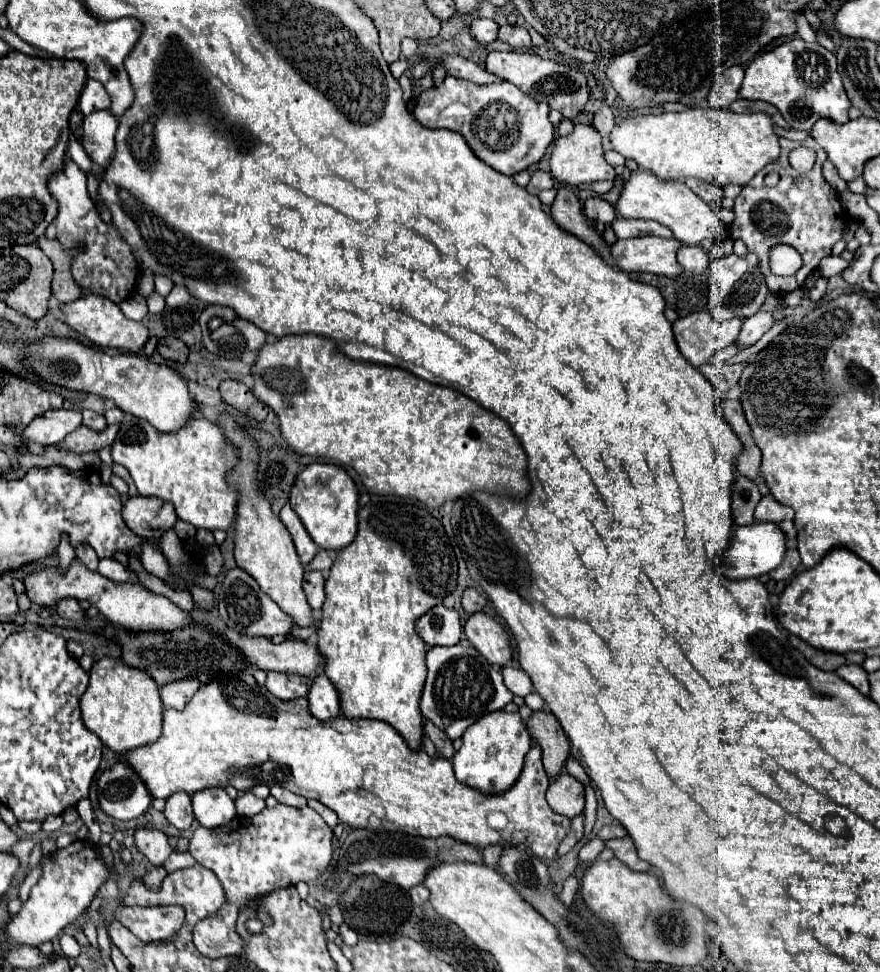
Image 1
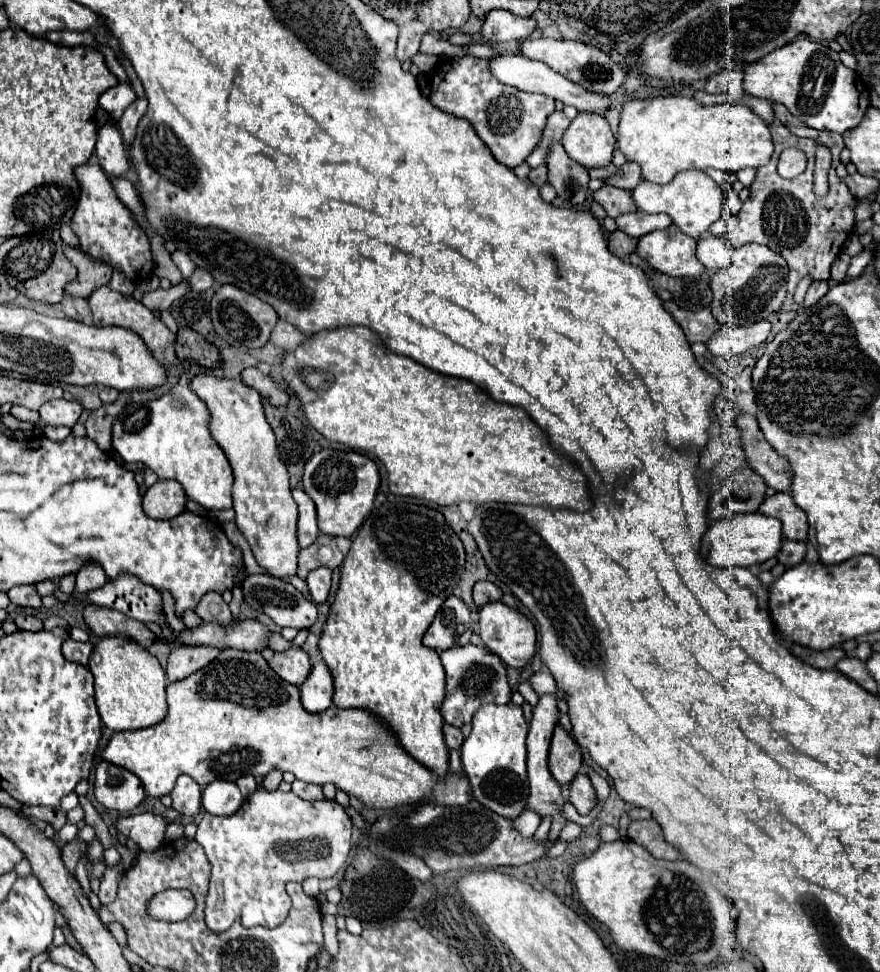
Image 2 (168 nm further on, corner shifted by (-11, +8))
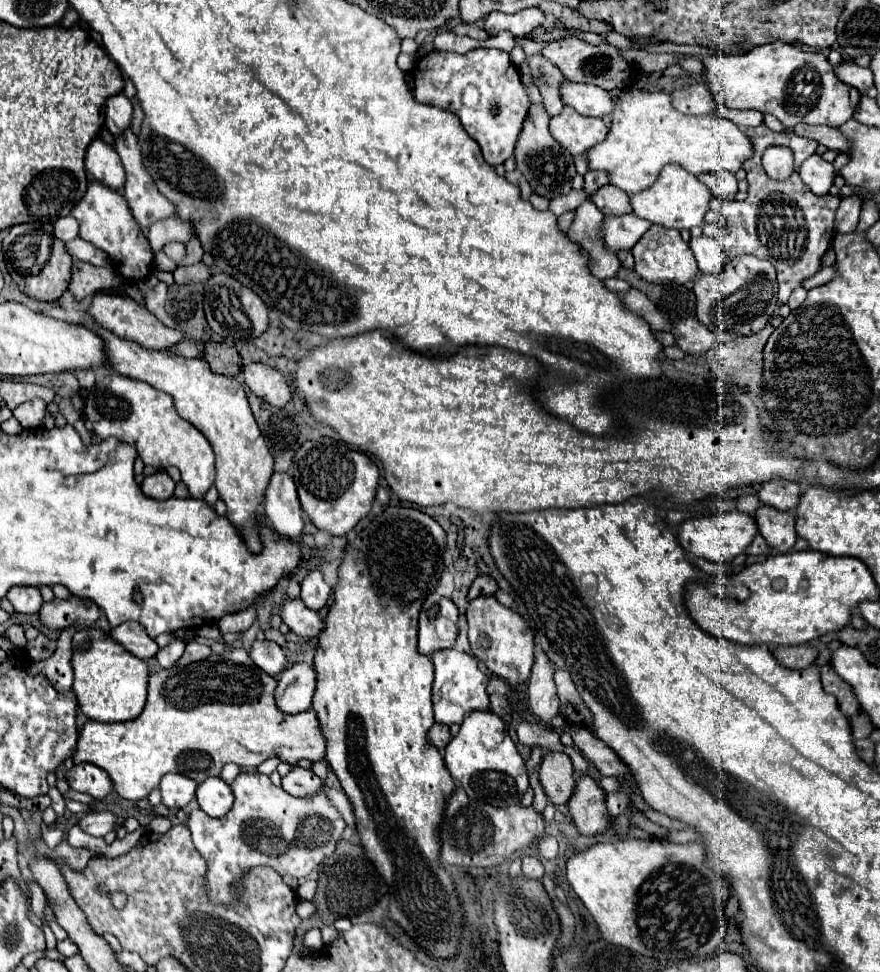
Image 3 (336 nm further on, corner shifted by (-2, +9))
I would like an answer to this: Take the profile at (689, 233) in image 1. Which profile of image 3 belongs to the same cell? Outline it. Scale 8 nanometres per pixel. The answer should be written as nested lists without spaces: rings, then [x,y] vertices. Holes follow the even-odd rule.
[[[667,164],[659,172],[659,178],[653,182],[653,186],[631,196],[631,206],[633,206],[633,214],[643,220],[649,220],[649,222],[665,226],[665,228],[689,230],[693,226],[703,224],[703,216],[709,210],[711,198],[713,198],[711,192],[693,174],[679,168],[677,164]]]

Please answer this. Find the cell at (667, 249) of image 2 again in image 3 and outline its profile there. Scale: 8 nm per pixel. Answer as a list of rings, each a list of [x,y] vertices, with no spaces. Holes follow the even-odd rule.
[[[651,226],[651,230],[647,230],[647,234],[643,234],[643,238],[633,246],[631,252],[635,256],[635,272],[647,282],[685,284],[687,280],[695,278],[697,272],[699,272],[689,244],[683,242],[679,232],[673,230],[673,228]]]

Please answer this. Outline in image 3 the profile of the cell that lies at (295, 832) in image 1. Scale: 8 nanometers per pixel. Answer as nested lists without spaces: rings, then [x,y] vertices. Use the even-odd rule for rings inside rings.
[[[241,772],[231,790],[235,794],[233,808],[223,818],[211,818],[203,810],[195,810],[187,818],[187,826],[193,834],[193,844],[207,860],[207,890],[215,904],[231,904],[235,898],[235,890],[231,888],[235,878],[253,866],[273,866],[279,874],[291,874],[295,878],[305,878],[311,870],[315,870],[327,856],[333,854],[335,844],[339,842],[345,820],[339,810],[329,802],[325,790],[319,790],[311,796],[291,796],[281,786],[275,786],[269,776],[261,772]]]

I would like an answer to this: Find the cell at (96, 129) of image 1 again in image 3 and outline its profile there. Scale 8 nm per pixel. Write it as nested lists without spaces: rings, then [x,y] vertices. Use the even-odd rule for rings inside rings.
[[[99,138],[93,140],[87,150],[85,168],[97,182],[111,190],[121,190],[125,186],[125,168],[119,154]]]

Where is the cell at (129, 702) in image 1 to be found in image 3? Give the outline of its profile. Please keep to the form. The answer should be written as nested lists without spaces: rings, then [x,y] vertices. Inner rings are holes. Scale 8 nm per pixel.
[[[95,628],[73,634],[71,666],[75,672],[73,692],[83,714],[97,722],[127,722],[141,714],[147,700],[147,664],[129,654],[111,638],[99,636]]]

